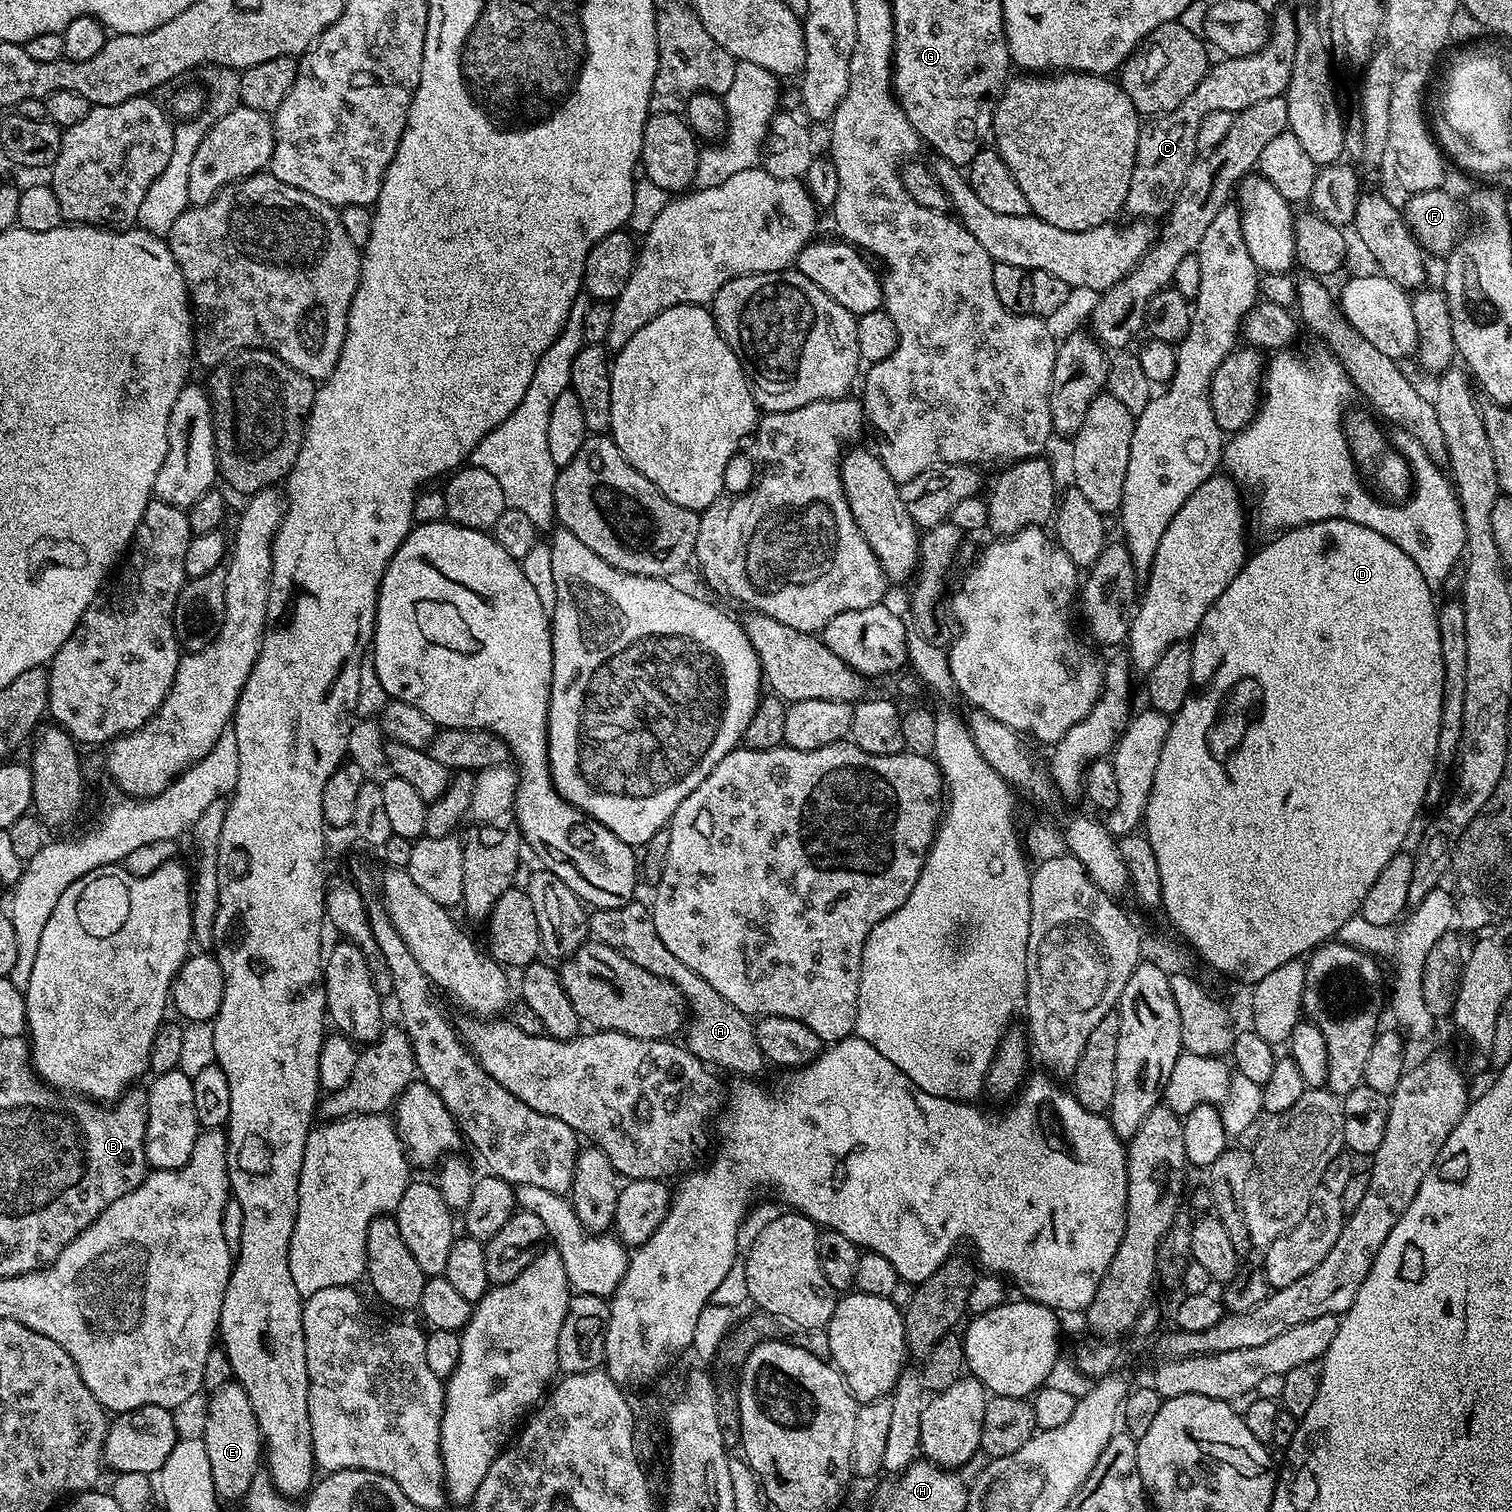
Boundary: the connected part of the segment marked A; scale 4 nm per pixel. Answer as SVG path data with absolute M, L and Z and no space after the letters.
M633 902L593 911L588 918L588 930L599 943L618 950L618 954L630 958L630 962L642 966L642 970L650 970L650 974L668 980L682 993L690 1013L686 1024L686 1047L689 1052L709 1066L737 1072L737 1077L759 1077L759 1072L766 1068L766 1061L756 1041L753 1021L742 1010L726 1002L726 998L722 998L722 994L718 994L718 990L702 978L702 974L694 974L686 962L678 962L678 958L662 946L662 938L658 938L658 930L654 930L652 910L647 903Z

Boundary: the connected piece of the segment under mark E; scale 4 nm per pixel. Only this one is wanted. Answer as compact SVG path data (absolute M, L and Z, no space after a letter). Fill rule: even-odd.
M235 1382L220 1388L209 1400L202 1439L210 1461L212 1484L221 1501L241 1501L256 1482L256 1472L262 1464L263 1443L256 1415L245 1388Z

